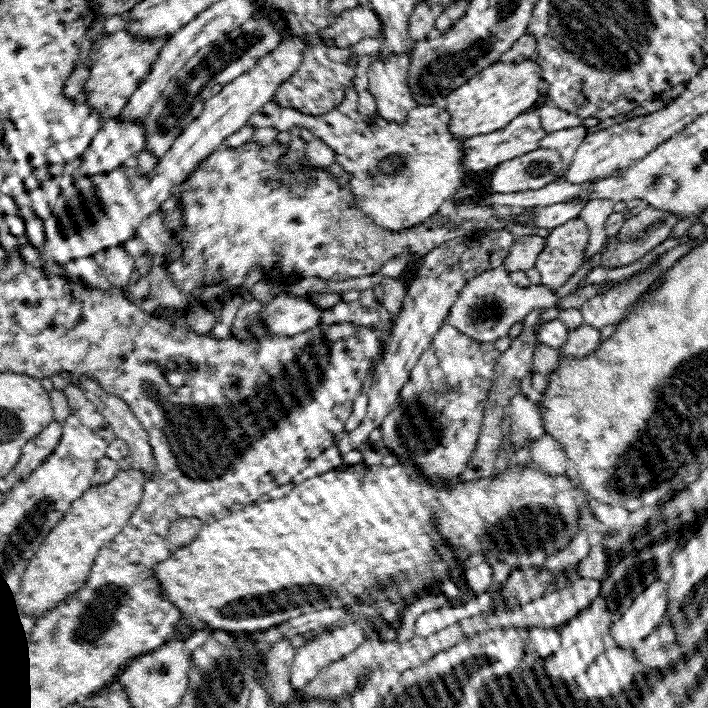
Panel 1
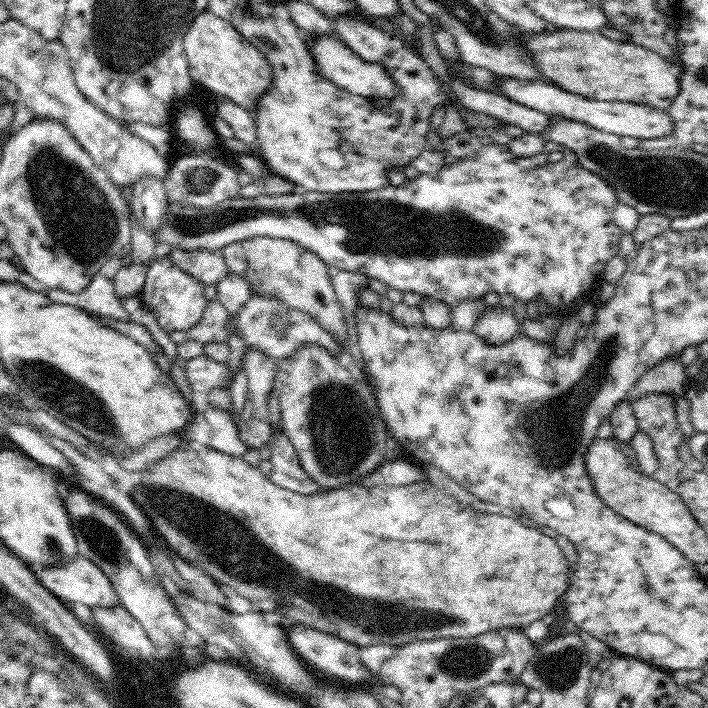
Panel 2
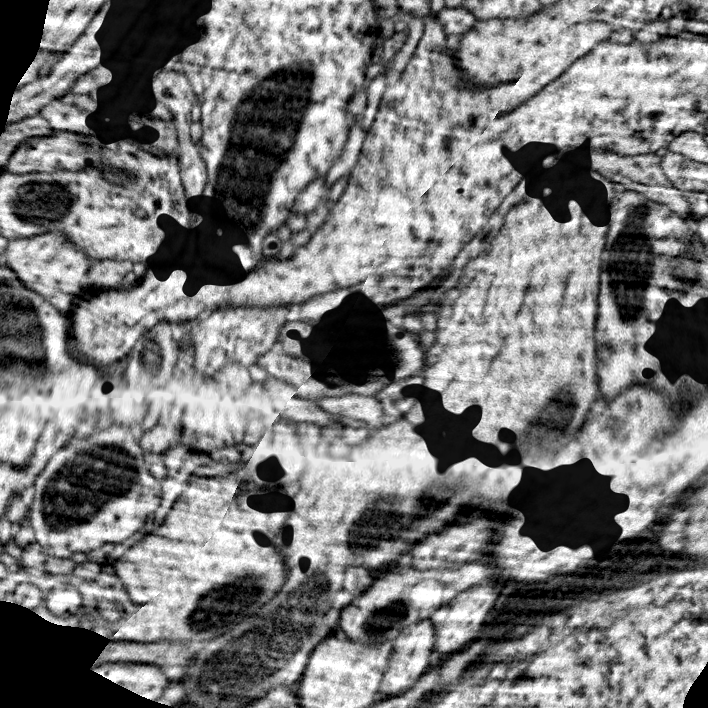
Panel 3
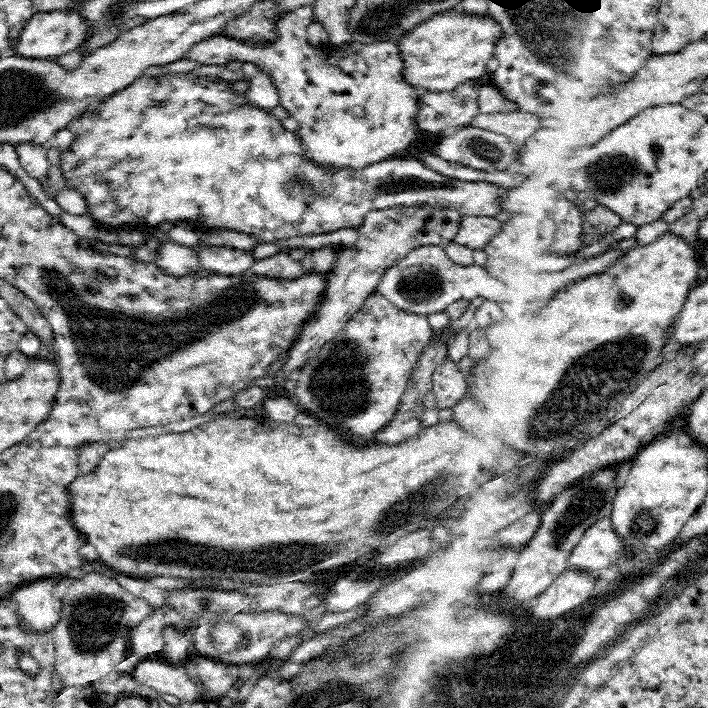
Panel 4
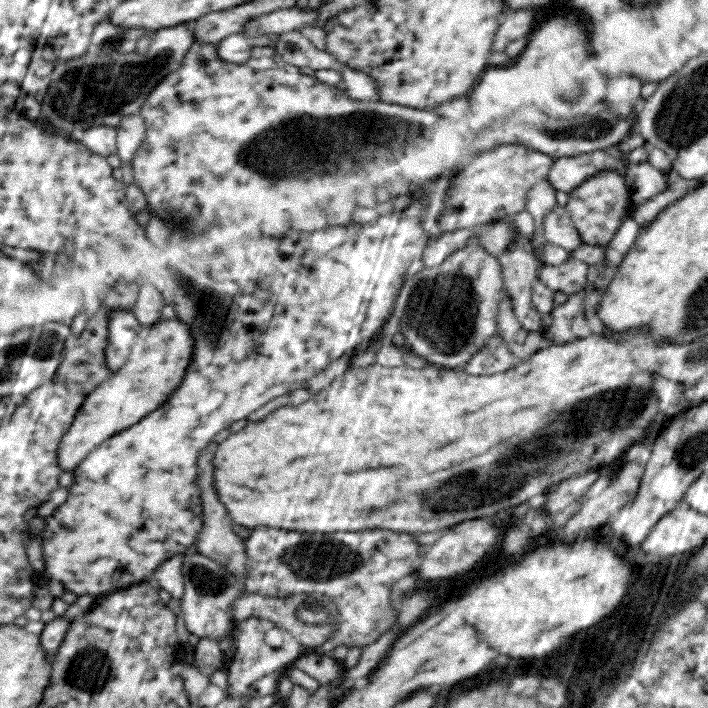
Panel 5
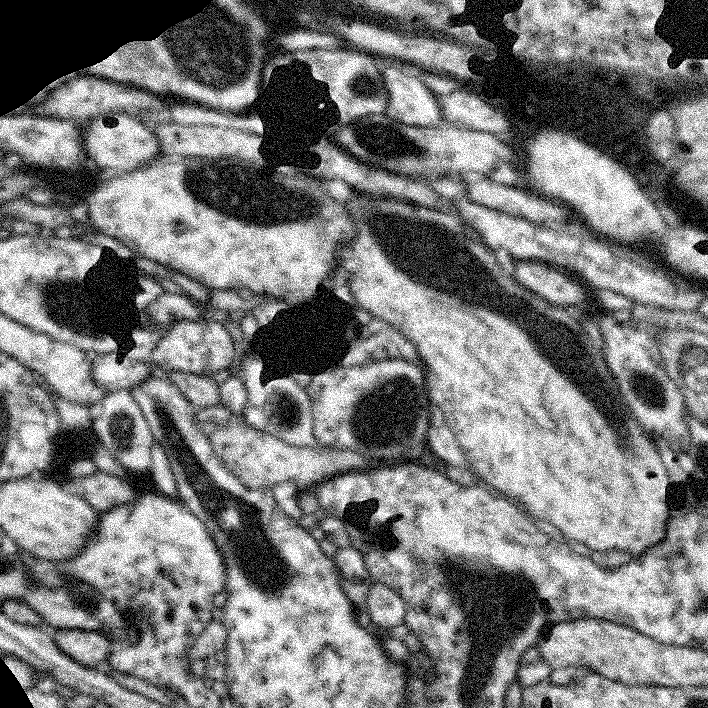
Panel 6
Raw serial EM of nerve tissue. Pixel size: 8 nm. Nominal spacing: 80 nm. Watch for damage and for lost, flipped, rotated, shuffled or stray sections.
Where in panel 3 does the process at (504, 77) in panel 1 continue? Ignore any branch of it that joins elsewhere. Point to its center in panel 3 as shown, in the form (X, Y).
(46, 264)

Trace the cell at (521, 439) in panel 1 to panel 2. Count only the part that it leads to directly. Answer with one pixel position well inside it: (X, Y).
(254, 426)

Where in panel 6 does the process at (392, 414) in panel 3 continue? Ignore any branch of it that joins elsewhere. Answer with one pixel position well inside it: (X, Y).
(388, 342)

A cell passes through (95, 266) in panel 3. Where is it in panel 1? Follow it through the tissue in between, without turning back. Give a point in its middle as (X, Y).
(486, 152)

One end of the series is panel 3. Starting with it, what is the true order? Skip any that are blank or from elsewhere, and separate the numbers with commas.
3, 5, 2, 6, 4, 1

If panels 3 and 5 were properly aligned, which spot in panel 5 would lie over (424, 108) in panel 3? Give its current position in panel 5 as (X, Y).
(249, 292)

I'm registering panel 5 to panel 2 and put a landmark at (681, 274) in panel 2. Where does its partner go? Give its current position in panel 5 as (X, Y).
(66, 195)

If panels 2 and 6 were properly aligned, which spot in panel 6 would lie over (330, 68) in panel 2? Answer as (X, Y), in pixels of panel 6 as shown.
(82, 603)

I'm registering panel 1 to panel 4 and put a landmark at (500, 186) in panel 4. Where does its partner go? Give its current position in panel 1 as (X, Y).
(555, 200)

